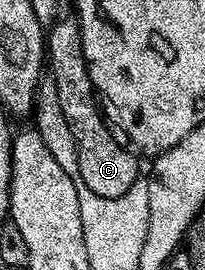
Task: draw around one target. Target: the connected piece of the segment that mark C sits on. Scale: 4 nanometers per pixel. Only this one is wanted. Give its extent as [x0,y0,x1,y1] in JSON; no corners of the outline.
[45,17,140,199]

